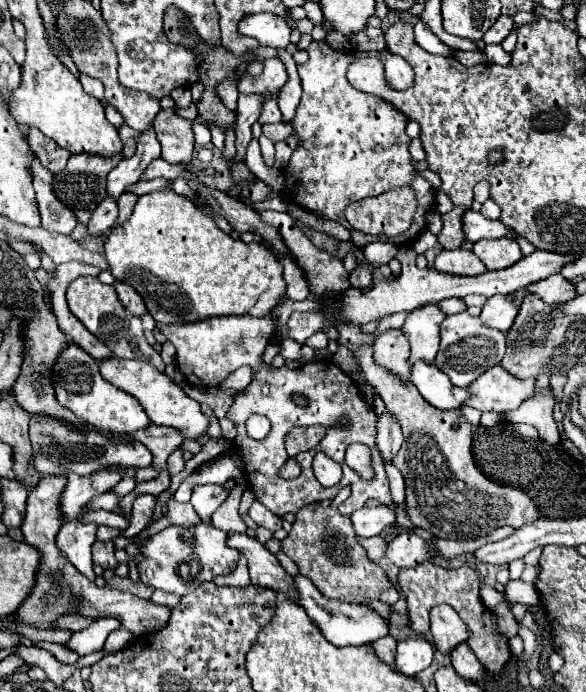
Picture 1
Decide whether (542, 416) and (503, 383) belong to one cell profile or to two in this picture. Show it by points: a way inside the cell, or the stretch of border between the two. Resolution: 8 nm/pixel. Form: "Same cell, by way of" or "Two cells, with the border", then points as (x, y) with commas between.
Two cells, with the border (505, 413), (519, 408), (526, 398), (534, 397), (539, 393), (549, 394), (550, 389)

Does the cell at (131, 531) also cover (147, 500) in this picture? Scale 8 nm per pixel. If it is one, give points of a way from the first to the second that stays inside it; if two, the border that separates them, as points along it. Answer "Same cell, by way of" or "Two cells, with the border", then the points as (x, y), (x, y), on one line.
Same cell, by way of (136, 522)

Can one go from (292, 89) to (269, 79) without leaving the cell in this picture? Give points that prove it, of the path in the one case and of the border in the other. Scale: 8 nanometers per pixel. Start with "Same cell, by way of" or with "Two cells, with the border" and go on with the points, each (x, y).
Two cells, with the border (277, 98), (278, 94), (282, 91), (282, 88), (286, 85), (286, 82), (288, 82), (289, 78), (286, 67), (279, 58)

